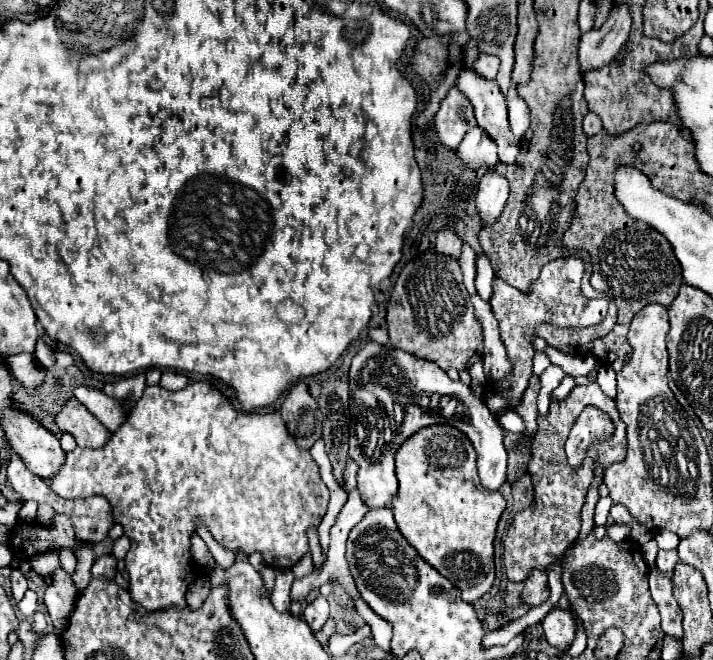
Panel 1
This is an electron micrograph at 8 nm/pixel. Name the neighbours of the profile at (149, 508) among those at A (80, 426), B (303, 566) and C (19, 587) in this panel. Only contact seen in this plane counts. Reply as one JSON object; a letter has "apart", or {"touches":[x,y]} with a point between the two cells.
{"A":{"touches":[97,447]},"B":{"touches":[299,560]},"C":"apart"}

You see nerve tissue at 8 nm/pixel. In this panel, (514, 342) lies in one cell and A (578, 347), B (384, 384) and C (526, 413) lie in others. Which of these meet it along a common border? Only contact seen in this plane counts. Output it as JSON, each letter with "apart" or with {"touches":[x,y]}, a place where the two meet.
{"A":{"touches":[570,327]},"B":{"touches":[489,408]},"C":{"touches":[523,391]}}

